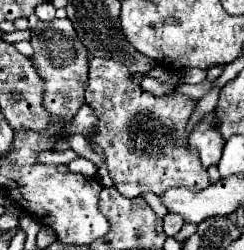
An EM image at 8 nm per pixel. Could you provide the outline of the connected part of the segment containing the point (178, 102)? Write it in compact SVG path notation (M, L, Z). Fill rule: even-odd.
M93 58L89 62L85 100L97 116L91 144L103 150L109 176L123 196L139 198L141 188L149 188L147 192L159 196L163 190L175 186L197 192L211 184L199 156L191 150L189 140L183 138L183 130L191 112L195 112L197 100L179 94L177 90L153 96L131 80L131 72L125 64L111 58Z

